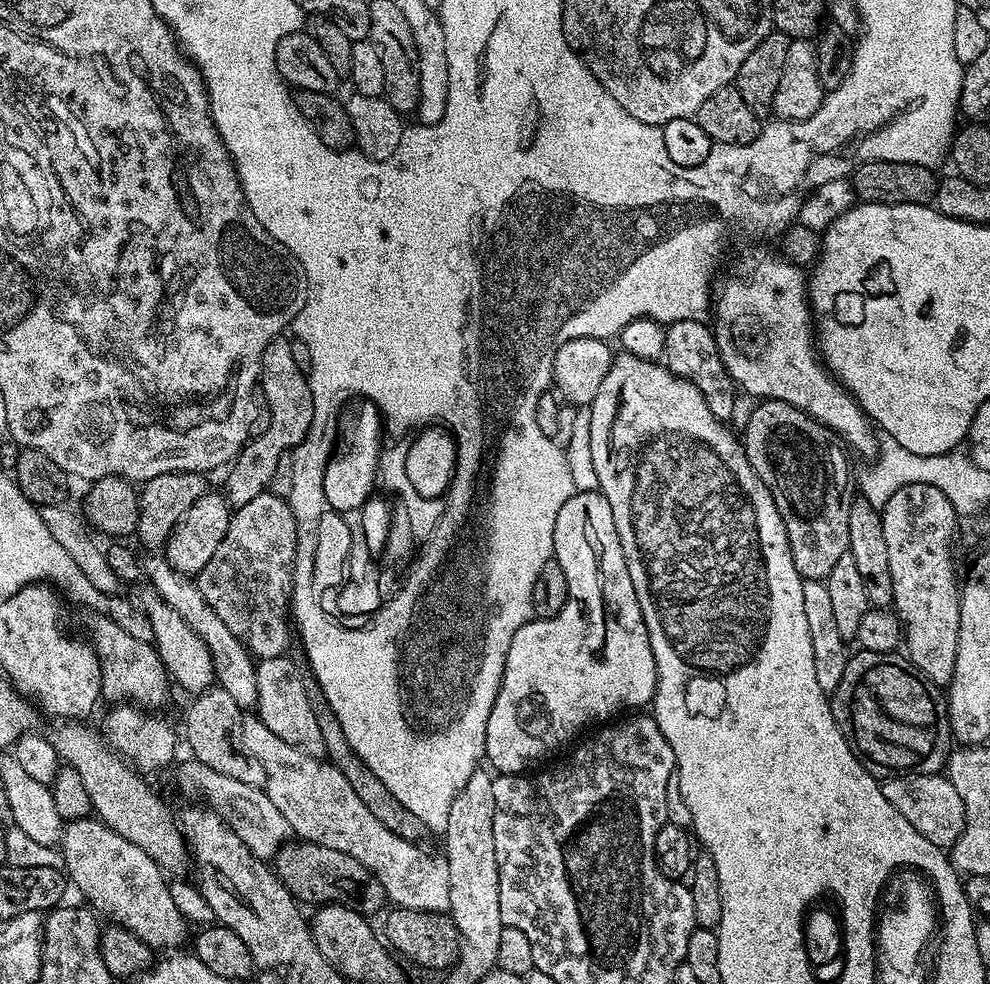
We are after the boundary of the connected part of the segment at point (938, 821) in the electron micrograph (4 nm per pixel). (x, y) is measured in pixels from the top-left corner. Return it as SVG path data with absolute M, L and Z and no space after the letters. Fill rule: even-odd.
M945 775L889 777L881 788L886 800L924 837L945 850L956 844L965 828L965 806Z

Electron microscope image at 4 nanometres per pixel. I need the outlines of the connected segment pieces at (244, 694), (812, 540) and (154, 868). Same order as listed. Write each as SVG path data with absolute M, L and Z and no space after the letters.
M163 555L149 556L152 557L146 560L146 580L148 576L149 582L152 583L149 584L151 591L158 593L170 606L174 606L174 610L182 614L186 626L190 626L190 630L198 634L202 642L206 642L206 650L210 650L212 655L215 683L222 690L226 690L226 694L230 694L230 698L234 698L234 702L238 702L242 710L255 709L258 702L258 678L256 677L257 661L252 653L237 636L230 634L226 622L222 622L222 618L218 618L214 610L210 610L206 598L202 598L200 588L193 577L183 576L181 572L174 570L174 566L170 566L170 562L165 560Z
M764 398L753 407L750 418L742 426L742 443L750 466L754 466L758 478L762 478L762 482L770 490L780 516L784 519L788 545L798 574L805 580L827 581L830 570L834 570L834 565L838 563L838 558L842 558L842 554L849 551L850 542L848 460L844 457L845 449L841 441L831 428L818 423L802 409L781 400Z
M98 818L67 821L63 825L58 847L64 855L63 871L67 879L76 883L77 890L88 899L85 900L87 907L95 910L103 919L105 916L113 925L138 934L138 938L142 938L142 942L149 944L153 950L176 950L184 939L189 939L190 925L178 910L178 906L174 906L174 898L170 898L169 881L161 868L150 858L150 854L146 854L146 850L134 846L134 842L110 830Z

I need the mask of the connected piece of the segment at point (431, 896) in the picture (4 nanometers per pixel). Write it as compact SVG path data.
M258 718L242 732L244 749L262 762L268 780L264 784L270 802L278 806L289 829L296 832L301 841L318 846L330 846L330 850L342 850L362 862L382 882L385 897L397 908L447 913L450 908L450 882L448 866L443 855L427 852L415 840L407 840L394 834L366 810L362 798L354 794L354 786L333 764L315 756L307 756L302 750L282 742L278 734L266 730Z

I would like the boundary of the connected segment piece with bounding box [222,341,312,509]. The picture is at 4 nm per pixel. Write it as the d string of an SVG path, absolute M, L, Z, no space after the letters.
M290 341L274 343L264 356L264 386L267 388L273 410L272 428L261 436L251 437L249 443L240 451L238 459L227 469L228 477L224 480L222 491L233 509L246 506L246 502L258 498L258 494L269 491L269 484L278 468L281 448L295 444L296 440L303 436L311 419L311 397L304 379L301 379L300 372L297 372L297 363L290 354L290 348Z

